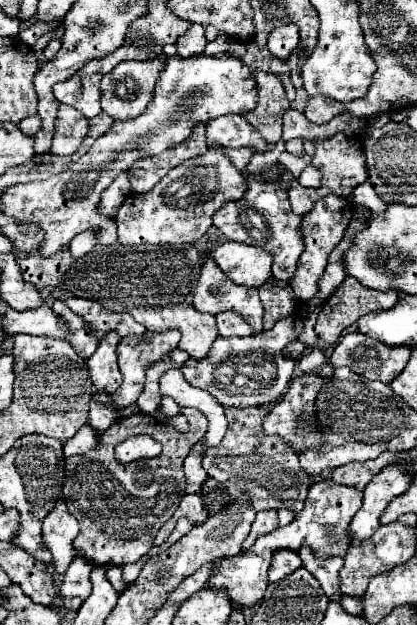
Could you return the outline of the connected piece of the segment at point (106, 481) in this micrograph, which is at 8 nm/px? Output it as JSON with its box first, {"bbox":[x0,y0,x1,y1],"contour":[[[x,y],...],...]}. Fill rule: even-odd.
{"bbox":[63,408,207,566],"contour":[[[185,408],[185,418],[189,422],[189,430],[179,432],[173,426],[139,412],[131,418],[119,418],[101,436],[101,442],[123,442],[135,434],[149,434],[163,444],[163,454],[157,458],[143,458],[125,466],[113,458],[109,462],[99,460],[99,456],[95,460],[91,456],[83,456],[81,464],[73,464],[75,458],[67,458],[69,474],[65,478],[63,494],[67,498],[69,512],[79,520],[81,528],[75,540],[75,550],[87,562],[93,562],[95,566],[131,564],[149,552],[157,530],[173,516],[185,496],[183,458],[207,432],[207,418],[199,410]],[[125,494],[131,498],[131,506],[123,506]]]}

